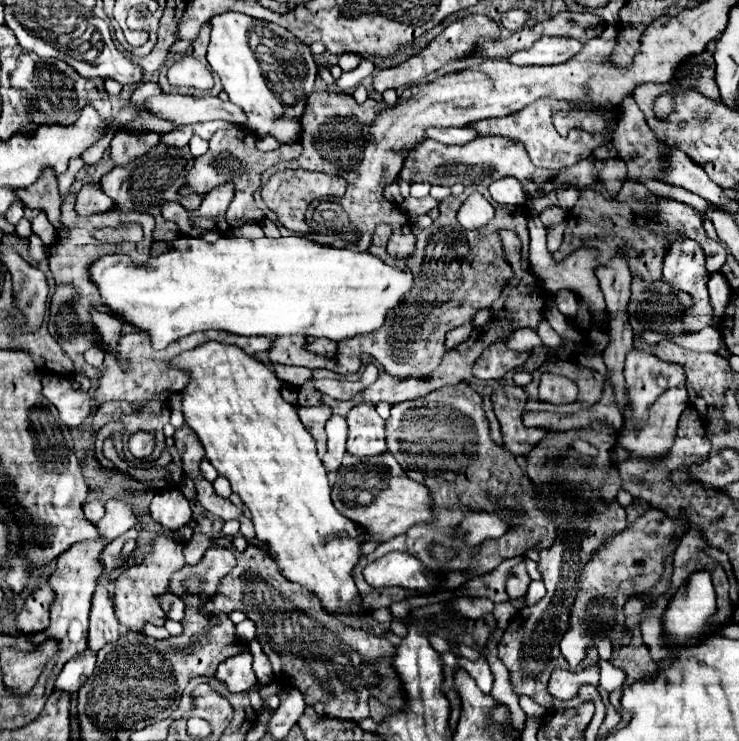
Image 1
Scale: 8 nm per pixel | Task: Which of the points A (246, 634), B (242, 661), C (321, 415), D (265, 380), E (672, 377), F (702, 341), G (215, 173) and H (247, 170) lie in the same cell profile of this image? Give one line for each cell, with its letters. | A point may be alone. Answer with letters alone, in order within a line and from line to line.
A
B
C
D
E
F
G H

